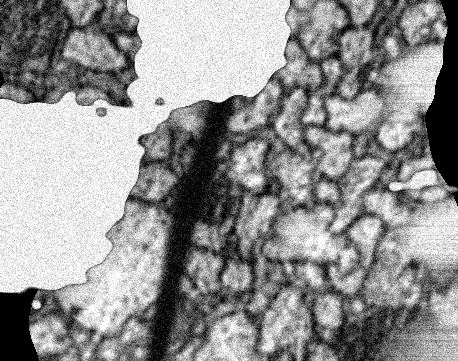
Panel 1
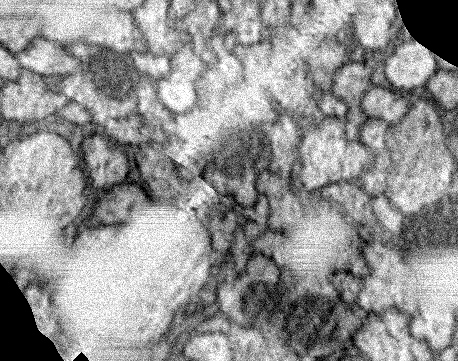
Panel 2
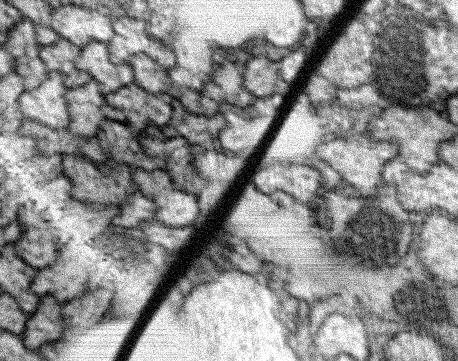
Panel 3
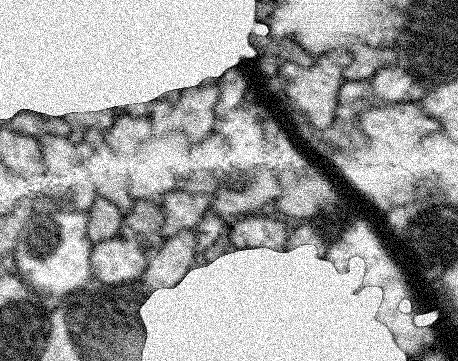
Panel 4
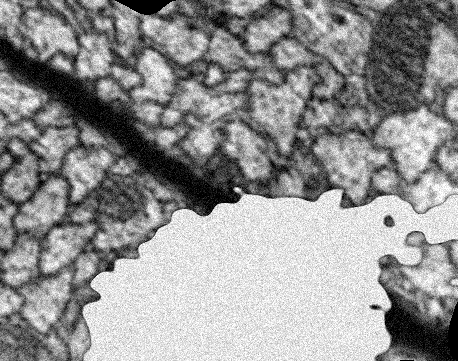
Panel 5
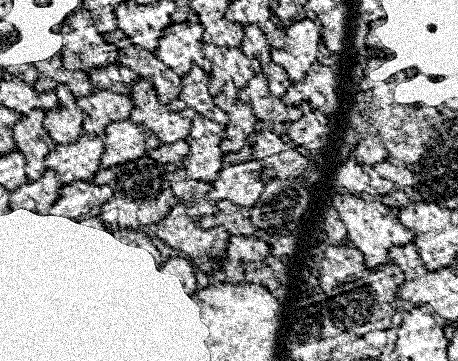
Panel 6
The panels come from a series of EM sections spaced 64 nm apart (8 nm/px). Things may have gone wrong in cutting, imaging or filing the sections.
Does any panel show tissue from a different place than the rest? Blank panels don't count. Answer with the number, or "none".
none

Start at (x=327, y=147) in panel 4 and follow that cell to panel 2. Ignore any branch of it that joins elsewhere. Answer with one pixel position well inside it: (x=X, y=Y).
(x=282, y=135)

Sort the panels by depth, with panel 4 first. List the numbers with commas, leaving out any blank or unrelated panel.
4, 1, 5, 6, 2, 3

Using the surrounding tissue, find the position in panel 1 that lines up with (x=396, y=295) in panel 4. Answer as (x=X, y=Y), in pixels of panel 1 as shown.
(x=118, y=276)

